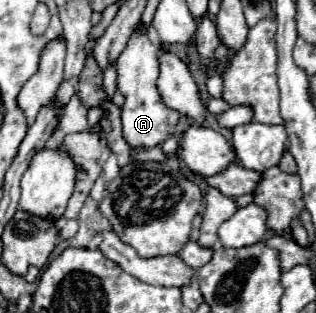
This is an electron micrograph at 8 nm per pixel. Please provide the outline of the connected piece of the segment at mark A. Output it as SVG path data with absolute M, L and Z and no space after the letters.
M139 22L137 28L133 30L125 50L115 60L117 90L125 96L125 104L121 106L123 138L127 140L129 146L145 148L145 150L155 148L165 138L177 134L177 122L179 122L179 116L181 116L181 114L175 114L175 110L167 110L167 106L163 106L163 100L157 92L157 84L155 84L153 74L141 76L141 68L153 68L153 56L149 56L151 52L147 48L157 48L157 44L151 42L147 32L143 30L143 24Z

